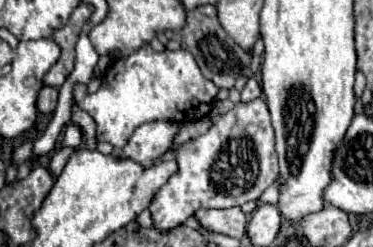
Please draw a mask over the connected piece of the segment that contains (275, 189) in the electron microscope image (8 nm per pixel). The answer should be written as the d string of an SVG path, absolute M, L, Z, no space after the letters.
M277 178L265 192L263 192L263 196L259 198L261 202L267 202L267 204L277 204L277 200L279 200L279 190L281 190L281 184L283 184L283 180L281 178Z

